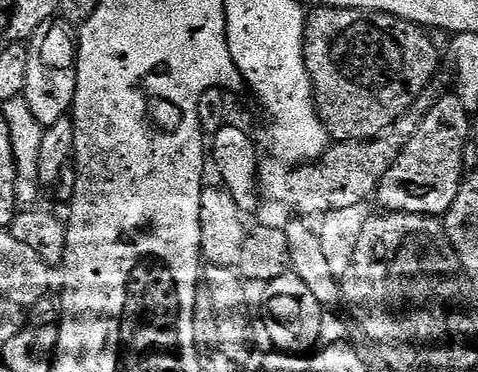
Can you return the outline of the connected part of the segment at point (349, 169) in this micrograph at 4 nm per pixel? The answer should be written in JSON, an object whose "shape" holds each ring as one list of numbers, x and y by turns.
{"shape":[[433,92,421,94,414,101,414,108,411,113,396,120,396,124,391,126,386,133,381,134,379,138,371,138,368,142,334,142,327,149,326,153,316,162,307,162,300,166,291,166,289,162,272,158,263,157,258,164,258,193,267,202,284,204,295,215,310,216,306,214,318,214,325,216,336,212,338,209,352,208,353,205,363,205,369,203,377,195,378,186,382,183,382,178,392,168,392,164,402,154,402,150,412,140,412,136,418,130,418,123,429,110,433,110,438,103,439,95]]}

